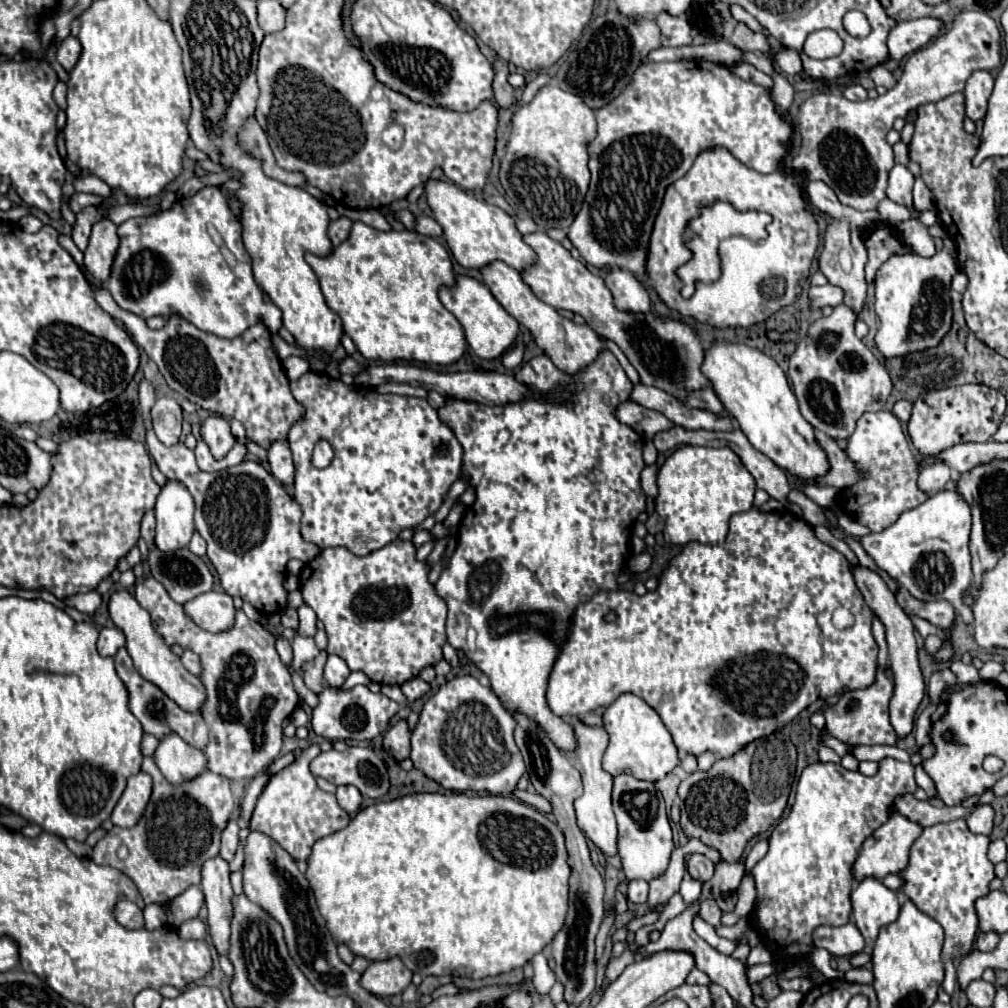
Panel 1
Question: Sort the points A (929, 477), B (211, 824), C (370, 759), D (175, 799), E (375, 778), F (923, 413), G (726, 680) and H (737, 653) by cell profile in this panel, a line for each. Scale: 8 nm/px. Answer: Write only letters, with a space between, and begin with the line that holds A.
A
B D
C E
F
G H

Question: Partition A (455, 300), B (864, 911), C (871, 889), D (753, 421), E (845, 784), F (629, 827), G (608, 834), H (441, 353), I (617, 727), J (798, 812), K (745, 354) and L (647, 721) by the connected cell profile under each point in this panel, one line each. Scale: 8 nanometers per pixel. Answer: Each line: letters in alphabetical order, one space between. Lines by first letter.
A
B C
D K
E J
F
G
H
I L

